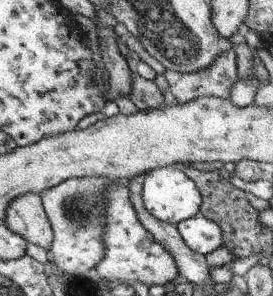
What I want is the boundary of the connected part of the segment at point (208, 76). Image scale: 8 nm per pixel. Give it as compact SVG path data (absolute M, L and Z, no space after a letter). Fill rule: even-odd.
M232 49L220 52L210 66L192 74L180 74L164 69L168 90L178 104L186 104L200 97L229 100L230 86L236 82L236 56Z

